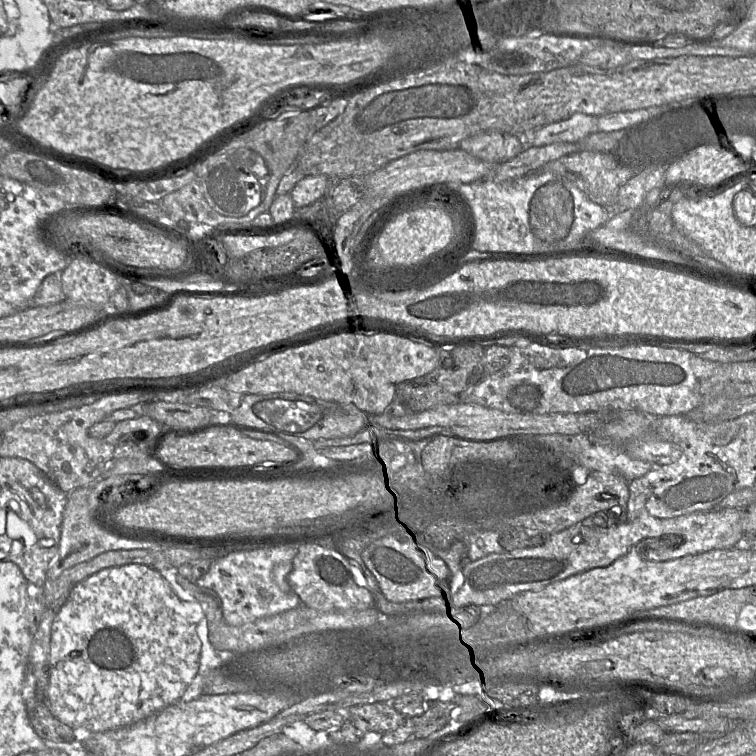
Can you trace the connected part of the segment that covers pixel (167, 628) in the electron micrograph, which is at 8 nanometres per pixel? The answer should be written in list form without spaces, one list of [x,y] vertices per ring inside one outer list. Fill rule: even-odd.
[[[134,562],[132,564],[123,565],[123,566],[115,566],[110,568],[102,569],[86,579],[82,580],[78,584],[76,584],[70,594],[66,602],[62,605],[62,607],[59,609],[59,611],[56,613],[56,616],[53,620],[52,627],[51,627],[51,639],[50,639],[50,652],[49,652],[49,659],[48,659],[48,683],[46,685],[45,689],[45,705],[49,708],[51,713],[58,718],[61,722],[65,723],[69,727],[71,727],[75,731],[75,739],[77,738],[77,734],[88,734],[88,733],[97,733],[101,731],[107,731],[110,729],[117,729],[120,727],[124,727],[127,725],[130,725],[134,722],[140,721],[141,719],[144,719],[163,708],[172,705],[176,702],[188,702],[193,699],[196,699],[200,697],[203,694],[203,688],[205,686],[206,678],[209,676],[211,671],[215,670],[224,670],[225,674],[232,678],[238,678],[245,676],[245,672],[247,668],[251,667],[251,664],[247,661],[241,661],[239,659],[236,659],[232,657],[229,660],[225,660],[225,656],[218,653],[214,647],[215,647],[215,640],[213,638],[213,635],[208,635],[210,628],[217,628],[218,625],[224,625],[225,618],[224,618],[224,612],[223,616],[220,612],[220,609],[218,608],[218,602],[215,598],[211,596],[211,594],[207,591],[205,591],[202,587],[198,586],[196,583],[191,582],[186,577],[184,577],[182,574],[179,573],[178,568],[166,568],[166,569],[155,569],[153,567],[149,567],[143,563]]]

